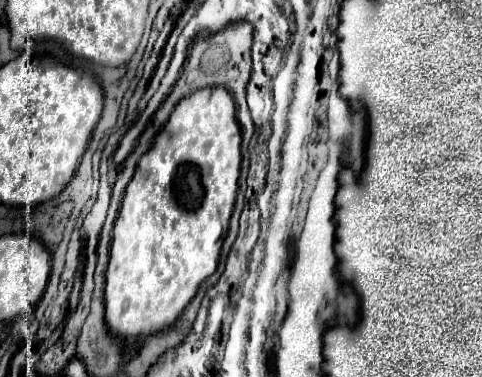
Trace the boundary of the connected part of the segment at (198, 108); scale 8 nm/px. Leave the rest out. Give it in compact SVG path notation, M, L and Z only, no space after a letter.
M206 87L206 89L198 89L198 91L190 93L188 97L184 97L176 105L176 109L172 111L168 123L158 133L152 149L142 155L142 159L140 159L140 163L136 167L136 175L132 177L132 183L128 183L128 187L126 187L122 209L120 209L120 215L116 219L116 225L114 225L114 237L112 237L112 247L110 247L110 261L108 261L108 269L106 269L106 291L104 291L106 323L108 323L112 333L122 335L122 337L138 337L138 335L152 335L152 333L162 331L164 327L174 323L174 319L192 301L192 297L198 291L198 285L202 281L206 281L216 271L220 247L222 247L222 241L224 241L226 231L228 231L228 221L230 221L230 215L232 215L232 209L234 209L234 201L236 201L236 191L238 191L240 141L242 139L240 139L240 127L238 127L238 121L236 121L236 103L232 105L232 95L224 87Z

